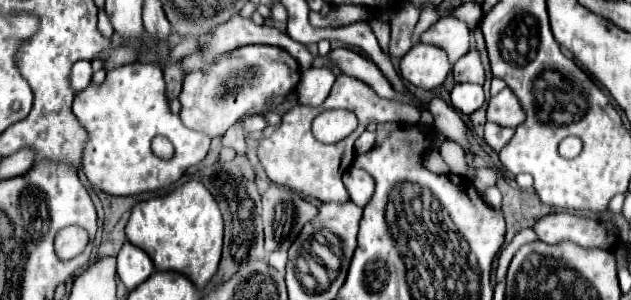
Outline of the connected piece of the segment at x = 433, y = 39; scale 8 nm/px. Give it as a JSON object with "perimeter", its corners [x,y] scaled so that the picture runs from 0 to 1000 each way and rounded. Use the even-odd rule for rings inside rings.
{"perimeter":[[[704,53],[666,120],[666,140],[700,160],[710,180],[713,213],[723,213],[742,173],[745,100],[735,73],[716,53]]]}

